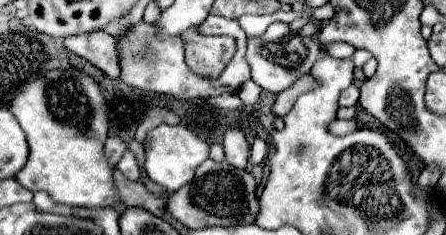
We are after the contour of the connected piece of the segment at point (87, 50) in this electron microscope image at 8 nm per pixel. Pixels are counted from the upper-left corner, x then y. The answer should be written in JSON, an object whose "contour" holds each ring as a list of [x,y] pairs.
{"contour":[[[108,32],[96,34],[80,34],[72,38],[64,38],[64,46],[74,54],[86,58],[90,64],[100,68],[106,76],[120,76],[120,50],[116,48],[116,40]]]}

